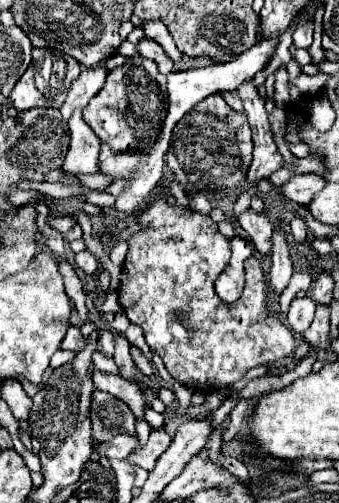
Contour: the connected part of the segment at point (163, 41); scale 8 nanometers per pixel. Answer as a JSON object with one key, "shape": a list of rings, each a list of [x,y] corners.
{"shape":[[[149,20],[149,22],[143,22],[143,32],[147,38],[155,40],[157,44],[161,44],[165,48],[165,52],[169,54],[171,60],[181,60],[181,52],[177,50],[177,46],[173,44],[173,38],[169,36],[169,30],[165,28],[165,24],[161,20]]]}

